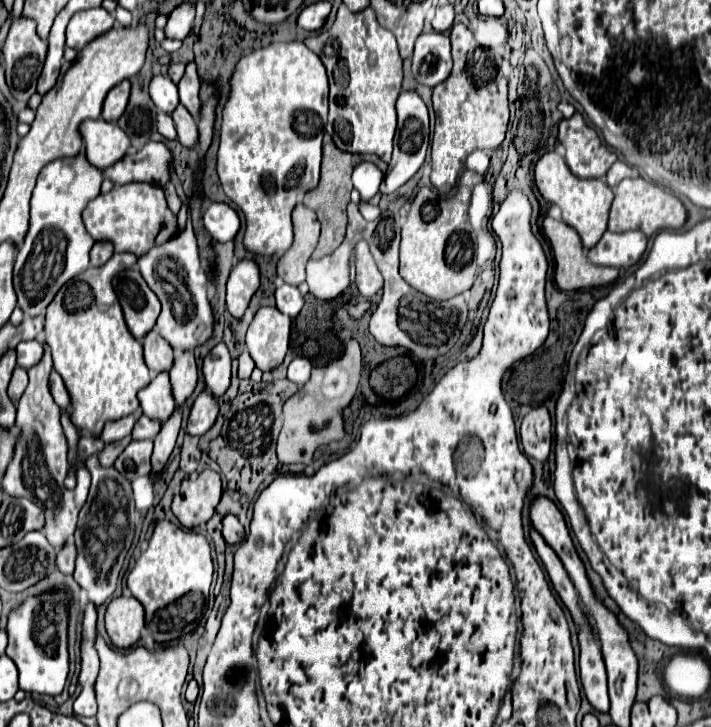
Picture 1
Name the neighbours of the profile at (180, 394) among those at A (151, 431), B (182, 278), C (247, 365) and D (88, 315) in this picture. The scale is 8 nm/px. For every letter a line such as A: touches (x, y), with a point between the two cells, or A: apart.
A: apart
B: touches (184, 350)
C: apart
D: apart

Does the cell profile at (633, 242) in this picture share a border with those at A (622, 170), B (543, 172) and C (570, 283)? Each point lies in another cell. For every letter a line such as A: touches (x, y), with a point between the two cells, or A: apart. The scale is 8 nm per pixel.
A: apart
B: touches (598, 241)
C: touches (604, 265)

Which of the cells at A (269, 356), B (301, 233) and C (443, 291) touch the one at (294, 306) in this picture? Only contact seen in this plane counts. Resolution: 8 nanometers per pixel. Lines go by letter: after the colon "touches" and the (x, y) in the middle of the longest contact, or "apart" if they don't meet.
A: touches (283, 313)
B: touches (290, 283)
C: apart

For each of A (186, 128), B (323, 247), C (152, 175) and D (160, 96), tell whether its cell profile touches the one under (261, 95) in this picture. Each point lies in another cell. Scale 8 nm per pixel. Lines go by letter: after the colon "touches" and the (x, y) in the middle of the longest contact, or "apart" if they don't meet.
A: apart
B: touches (307, 191)
C: apart
D: apart

